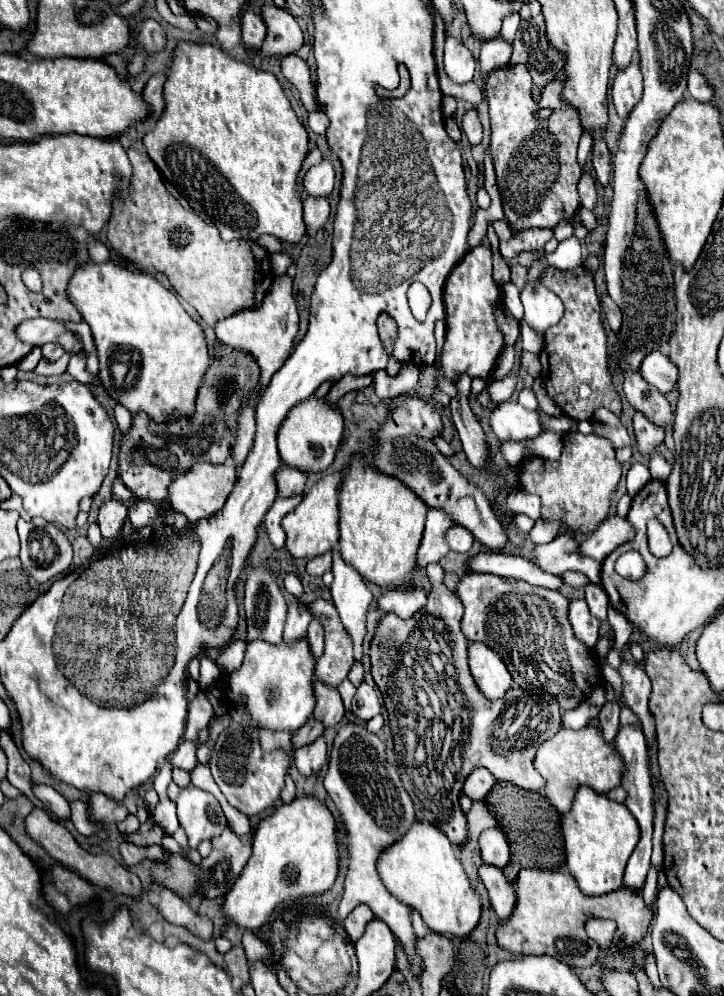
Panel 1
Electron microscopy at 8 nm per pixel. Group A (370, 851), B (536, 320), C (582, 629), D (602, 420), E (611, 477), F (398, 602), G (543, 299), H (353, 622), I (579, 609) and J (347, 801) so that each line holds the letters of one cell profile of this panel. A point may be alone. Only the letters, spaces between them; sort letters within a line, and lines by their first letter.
A J
B G
C I
D
E
F
H

